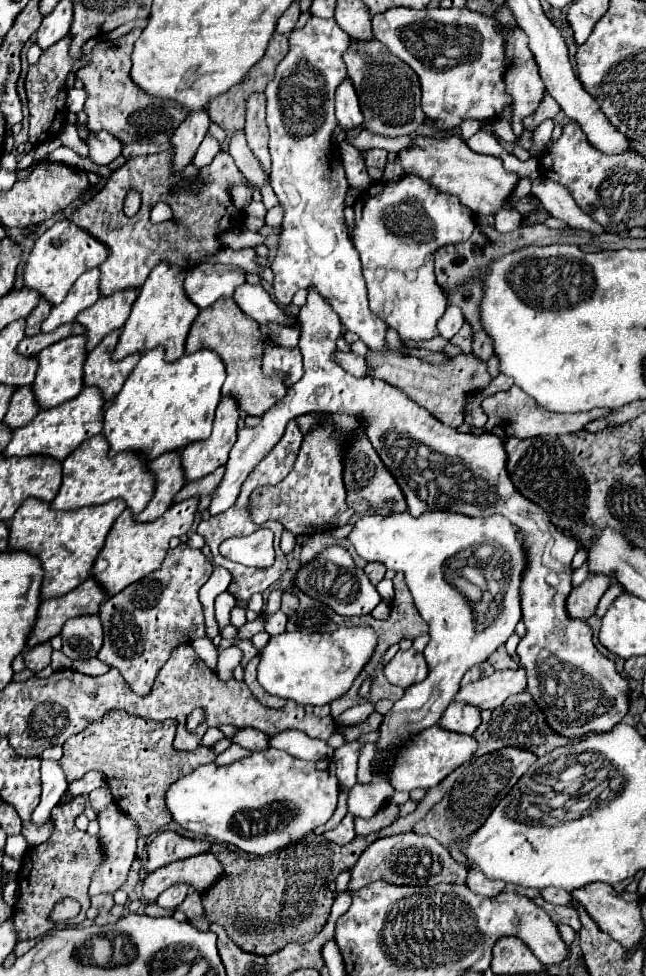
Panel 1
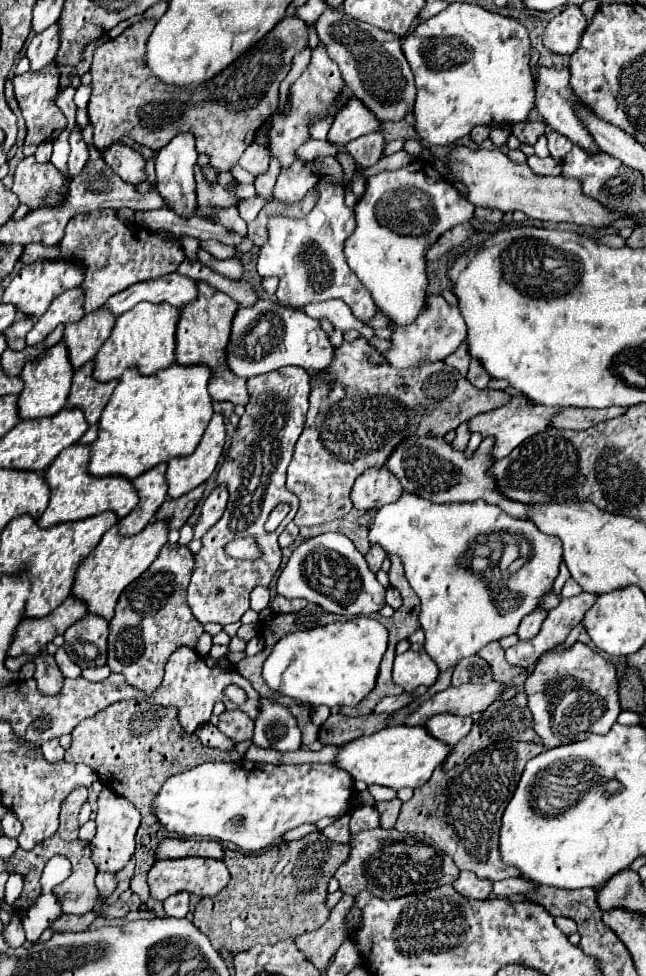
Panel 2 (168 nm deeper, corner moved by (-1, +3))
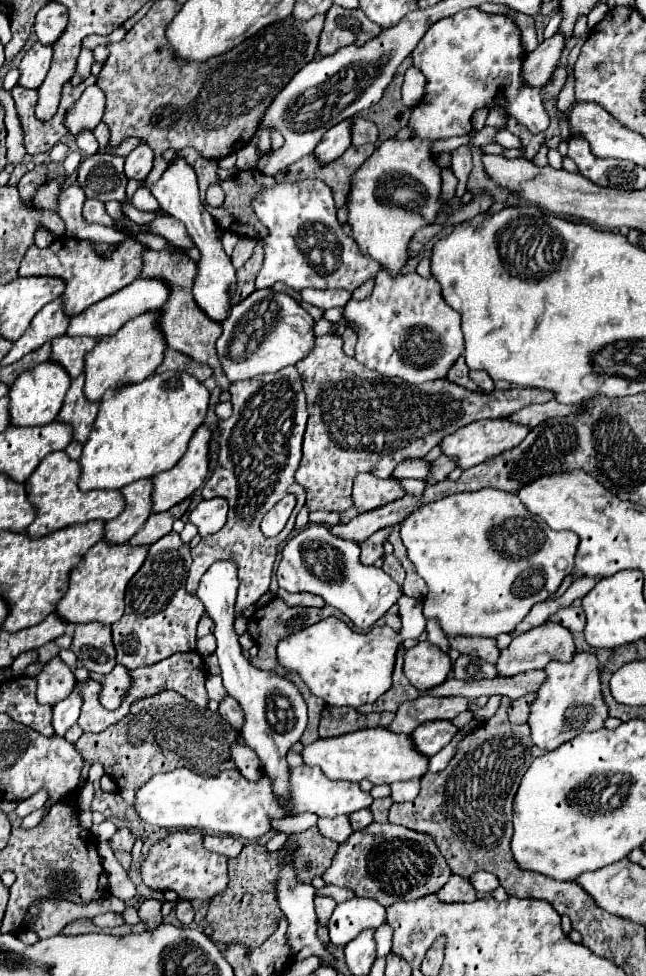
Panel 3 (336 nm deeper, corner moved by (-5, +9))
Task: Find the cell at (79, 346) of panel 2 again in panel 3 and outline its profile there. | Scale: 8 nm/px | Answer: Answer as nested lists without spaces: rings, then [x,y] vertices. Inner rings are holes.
[[[58,336],[52,340],[52,354],[50,360],[64,366],[70,378],[76,378],[84,370],[84,356],[96,346],[96,340],[92,338],[68,338],[68,336]]]

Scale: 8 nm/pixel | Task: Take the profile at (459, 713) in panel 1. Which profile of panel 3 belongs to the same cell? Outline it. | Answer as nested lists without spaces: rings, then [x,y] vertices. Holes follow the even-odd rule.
[[[448,720],[438,722],[424,722],[420,724],[412,734],[412,742],[418,752],[426,754],[426,758],[432,758],[436,752],[440,752],[458,732],[458,728]]]

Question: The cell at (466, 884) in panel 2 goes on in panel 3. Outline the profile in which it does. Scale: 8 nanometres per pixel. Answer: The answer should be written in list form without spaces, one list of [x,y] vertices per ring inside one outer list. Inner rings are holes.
[[[450,876],[450,880],[438,890],[436,894],[442,902],[474,902],[476,900],[476,890],[472,888],[470,880],[462,876]]]

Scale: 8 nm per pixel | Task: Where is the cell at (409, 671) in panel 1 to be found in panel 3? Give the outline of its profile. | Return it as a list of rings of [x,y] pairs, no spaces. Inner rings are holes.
[[[418,642],[404,656],[404,674],[420,692],[440,686],[448,678],[450,668],[450,656],[430,642]]]

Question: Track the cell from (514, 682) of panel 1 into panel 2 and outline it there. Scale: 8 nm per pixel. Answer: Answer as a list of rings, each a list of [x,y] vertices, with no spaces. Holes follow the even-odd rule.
[[[492,680],[490,684],[462,684],[458,688],[450,686],[438,692],[430,700],[422,702],[406,720],[408,726],[424,724],[430,716],[440,712],[450,712],[458,716],[472,716],[474,712],[484,712],[494,700],[500,698],[504,684]]]

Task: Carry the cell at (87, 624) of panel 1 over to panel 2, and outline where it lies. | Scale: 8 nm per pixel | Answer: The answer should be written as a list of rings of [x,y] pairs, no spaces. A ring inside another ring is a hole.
[[[88,614],[64,632],[62,648],[80,668],[102,666],[106,664],[106,638],[108,620],[98,614]]]

